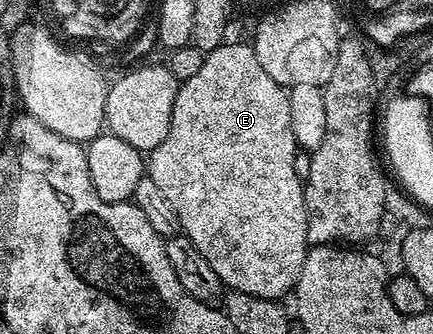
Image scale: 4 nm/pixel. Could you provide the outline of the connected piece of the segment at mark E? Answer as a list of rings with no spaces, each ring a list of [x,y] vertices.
[[[222,43],[217,49],[211,49],[204,58],[202,67],[195,75],[190,75],[190,79],[179,82],[176,98],[174,99],[174,111],[170,119],[170,131],[166,131],[166,139],[158,143],[146,157],[147,176],[158,183],[162,195],[170,199],[174,211],[180,220],[181,230],[192,238],[194,247],[206,255],[206,263],[214,267],[216,280],[221,286],[229,290],[254,295],[262,299],[284,299],[284,296],[291,294],[295,290],[298,279],[302,275],[302,263],[306,259],[310,248],[308,243],[308,208],[304,202],[305,182],[302,180],[302,173],[296,170],[296,153],[298,146],[295,141],[294,131],[291,127],[289,90],[275,82],[258,63],[258,56],[251,44],[228,45]]]

